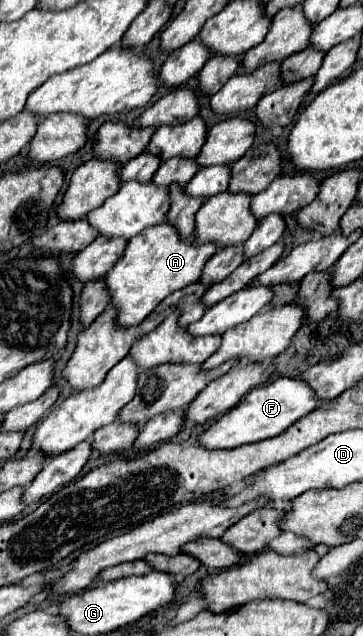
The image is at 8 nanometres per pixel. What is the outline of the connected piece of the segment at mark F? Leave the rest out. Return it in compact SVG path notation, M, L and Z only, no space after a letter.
M280 376L264 386L250 390L244 396L244 402L240 400L232 410L228 410L214 424L210 424L196 438L194 444L208 448L208 450L230 450L230 448L238 448L242 444L268 440L268 438L282 434L288 426L292 426L298 418L306 416L312 410L316 410L316 398L314 398L312 388L298 378Z

